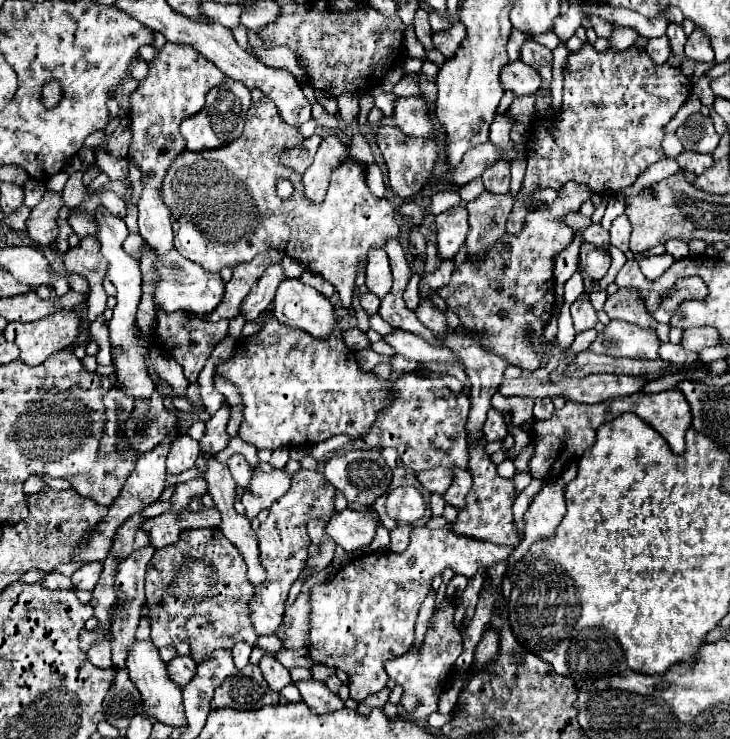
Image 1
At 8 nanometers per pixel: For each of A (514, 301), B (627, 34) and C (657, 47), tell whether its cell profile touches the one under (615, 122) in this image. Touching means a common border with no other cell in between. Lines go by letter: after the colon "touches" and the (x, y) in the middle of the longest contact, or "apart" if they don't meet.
A: touches (524, 223)
B: touches (622, 49)
C: touches (651, 59)

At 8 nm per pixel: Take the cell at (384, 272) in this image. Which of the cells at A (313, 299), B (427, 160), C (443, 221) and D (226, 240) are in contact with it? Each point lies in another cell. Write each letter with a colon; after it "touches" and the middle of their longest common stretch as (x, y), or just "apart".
A: apart
B: apart
C: apart
D: touches (370, 251)

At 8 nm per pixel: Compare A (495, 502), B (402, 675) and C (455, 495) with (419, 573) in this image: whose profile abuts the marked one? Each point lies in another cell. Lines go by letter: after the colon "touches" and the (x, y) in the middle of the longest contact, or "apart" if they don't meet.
A: touches (469, 536)
B: touches (394, 658)
C: apart

